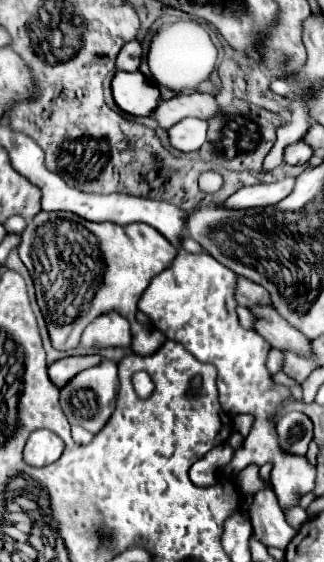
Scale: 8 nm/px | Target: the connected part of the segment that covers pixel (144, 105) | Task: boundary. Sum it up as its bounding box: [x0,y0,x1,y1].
[112,72,160,116]

